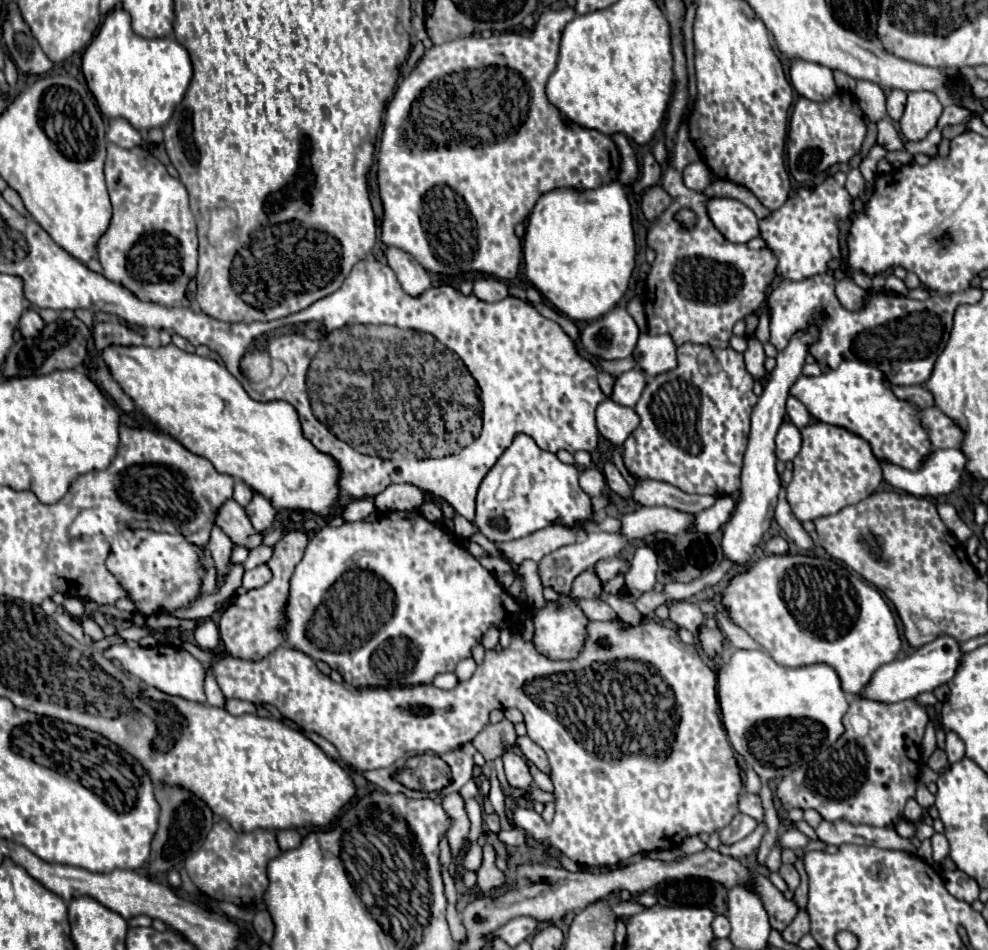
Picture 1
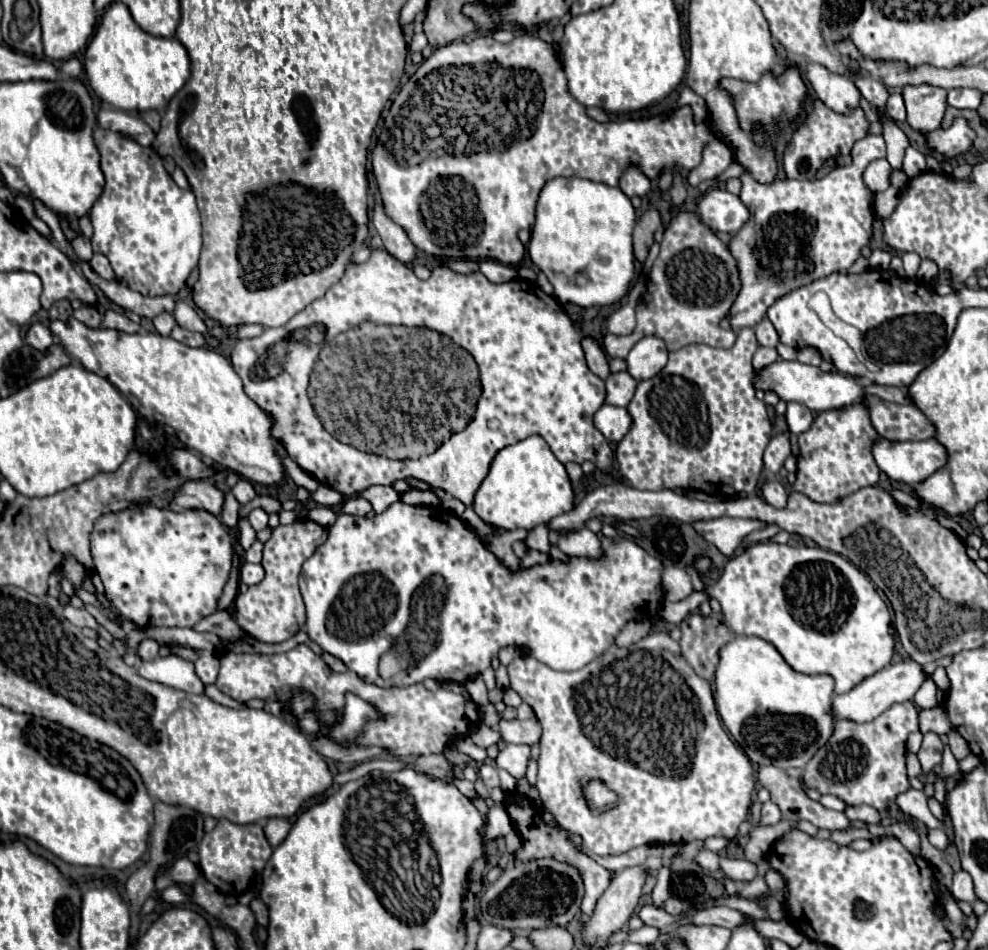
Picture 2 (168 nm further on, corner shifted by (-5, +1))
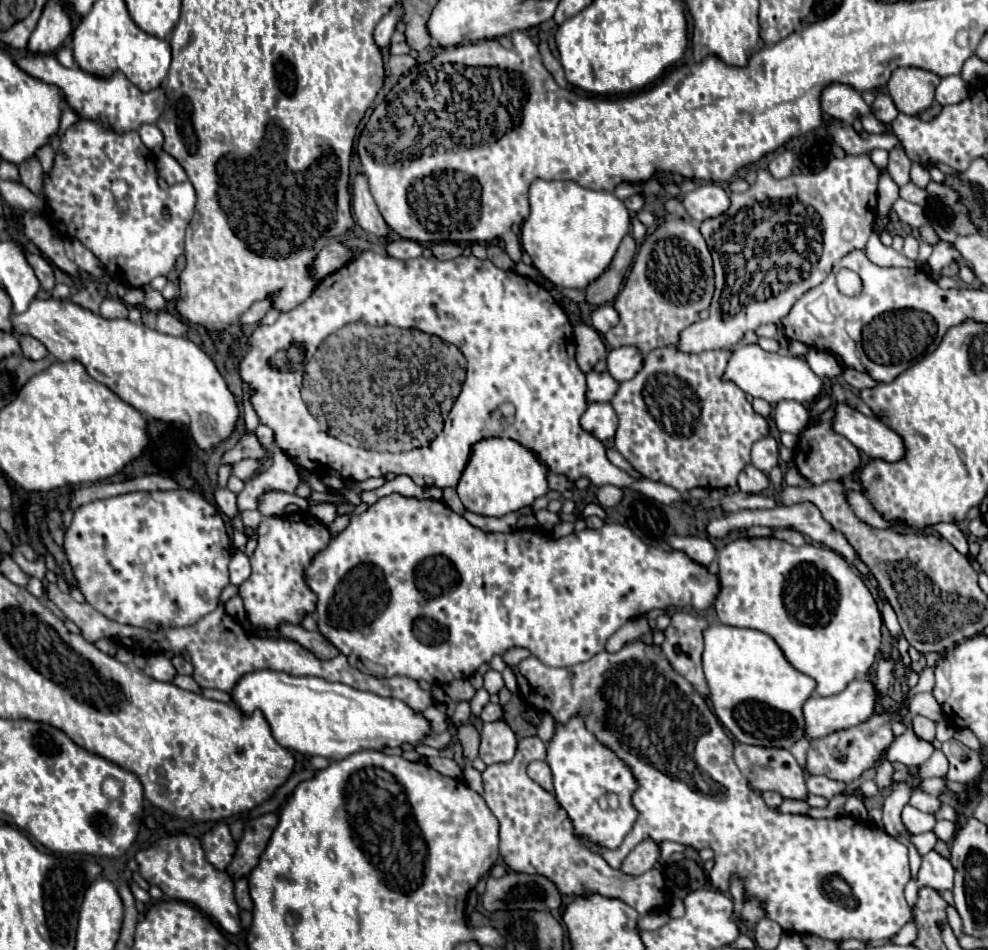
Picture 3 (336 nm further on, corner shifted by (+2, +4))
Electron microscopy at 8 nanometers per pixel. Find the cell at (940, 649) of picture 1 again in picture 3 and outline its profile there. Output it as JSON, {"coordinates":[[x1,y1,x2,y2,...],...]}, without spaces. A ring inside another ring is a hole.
{"coordinates":[[854,680,846,686,846,690,842,690,840,694,828,696,828,698,810,696,810,700,804,704,806,734,812,738,822,738,830,732,856,726,858,722,864,722,866,718,872,716,872,712,876,710,876,704,878,704,878,690,876,690,874,682,870,682,870,680]]}

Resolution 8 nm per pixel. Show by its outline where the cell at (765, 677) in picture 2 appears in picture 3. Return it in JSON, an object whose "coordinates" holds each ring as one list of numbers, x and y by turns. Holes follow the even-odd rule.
{"coordinates":[[712,624,704,632,702,662,714,714,734,740,790,750,794,742,806,736,802,706,814,694,816,680,792,668,768,634]]}

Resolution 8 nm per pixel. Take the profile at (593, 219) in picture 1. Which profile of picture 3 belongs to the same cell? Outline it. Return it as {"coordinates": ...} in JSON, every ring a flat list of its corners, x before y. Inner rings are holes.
{"coordinates":[[538,178,530,184,530,216,522,224,520,242,534,266,552,284,586,290,608,270,628,230,628,208,612,192,590,190,576,182]]}

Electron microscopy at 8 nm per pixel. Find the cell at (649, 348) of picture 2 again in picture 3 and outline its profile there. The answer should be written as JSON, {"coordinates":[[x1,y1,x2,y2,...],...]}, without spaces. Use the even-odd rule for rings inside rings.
{"coordinates":[[620,346,608,352,608,372,618,380,634,378,644,366,644,354,636,346]]}

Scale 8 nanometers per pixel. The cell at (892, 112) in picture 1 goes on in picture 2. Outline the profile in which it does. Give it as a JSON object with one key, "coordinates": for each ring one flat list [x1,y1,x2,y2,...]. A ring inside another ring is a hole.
{"coordinates":[[891,93,887,99,887,115,893,121,905,121,905,105,903,105,903,97,899,93]]}

